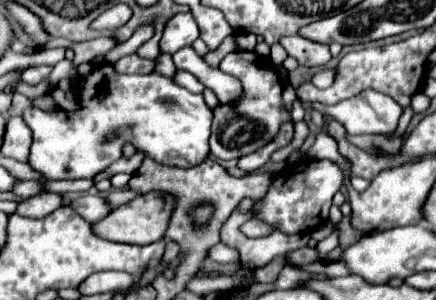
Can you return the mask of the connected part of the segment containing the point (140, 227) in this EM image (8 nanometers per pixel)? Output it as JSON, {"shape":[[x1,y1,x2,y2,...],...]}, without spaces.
{"shape":[[150,192,150,194,142,194,136,196,134,200,110,210,102,220,92,222,92,232,100,238,108,238,112,242,134,242,134,244,152,244,156,240,162,240,166,226,168,226,168,218,172,212,172,196,162,194,162,192]]}

